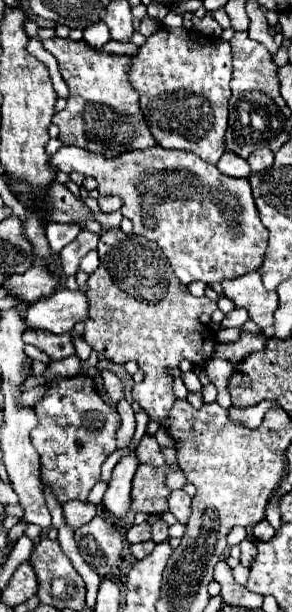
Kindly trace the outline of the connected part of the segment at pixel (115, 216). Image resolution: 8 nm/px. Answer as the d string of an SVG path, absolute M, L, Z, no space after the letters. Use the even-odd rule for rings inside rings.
M116 211L108 214L93 212L93 217L101 225L102 231L107 231L118 227L124 216L121 211Z

